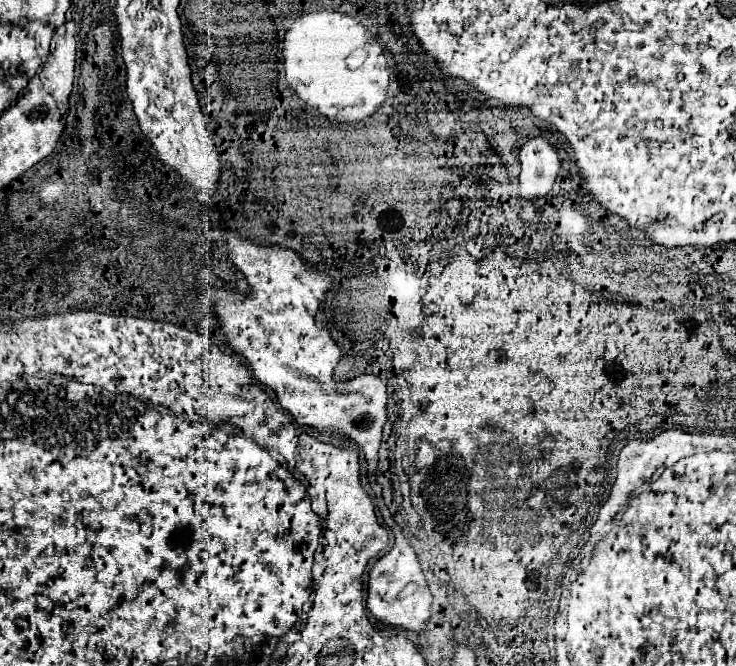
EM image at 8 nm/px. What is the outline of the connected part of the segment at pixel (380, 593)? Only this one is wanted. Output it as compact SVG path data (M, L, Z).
M372 481L372 489L376 493L378 499L378 509L386 521L386 525L392 529L394 533L394 547L390 549L388 555L380 557L374 567L370 569L370 581L368 581L368 609L372 611L372 615L384 623L384 625L398 625L404 629L412 629L412 631L420 631L424 629L424 623L430 617L430 605L432 605L432 593L428 589L426 577L422 573L422 567L416 559L414 549L408 545L408 541L402 535L402 529L394 523L392 515L388 513L386 505L382 503L382 489L376 481Z

